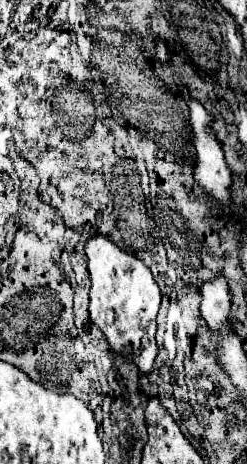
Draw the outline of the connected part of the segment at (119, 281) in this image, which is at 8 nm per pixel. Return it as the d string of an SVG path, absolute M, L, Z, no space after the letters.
M102 233L86 241L84 253L88 257L88 273L92 283L90 317L94 325L102 329L110 347L116 353L132 357L132 361L140 367L140 371L149 374L158 355L154 333L156 333L156 313L160 307L160 289L150 269L134 255L122 251L110 237Z

